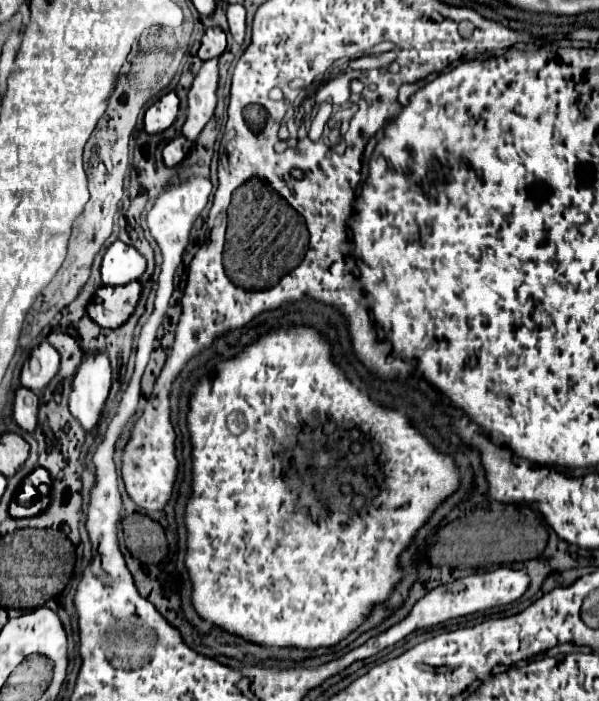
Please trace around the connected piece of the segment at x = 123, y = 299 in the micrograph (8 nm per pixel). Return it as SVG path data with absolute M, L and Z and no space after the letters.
M131 281L129 285L121 287L103 285L99 293L95 293L95 297L91 299L87 315L103 329L117 329L131 317L139 301L139 293L139 281Z

